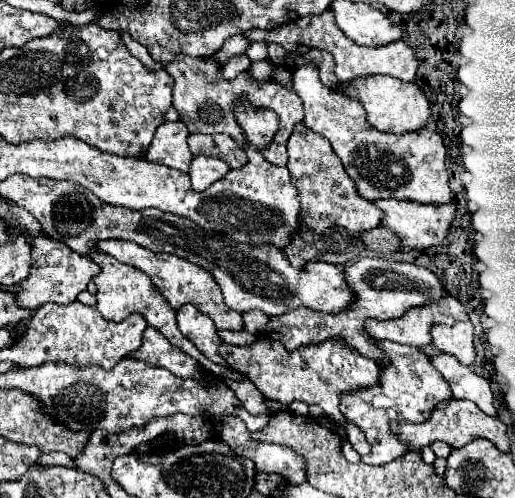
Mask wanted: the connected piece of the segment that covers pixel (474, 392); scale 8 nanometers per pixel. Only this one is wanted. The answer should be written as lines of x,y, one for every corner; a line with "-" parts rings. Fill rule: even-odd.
444,352
430,356
430,362
450,384
452,398
472,400
482,412
496,416
490,382
484,376
476,374
472,368
460,364
454,356

